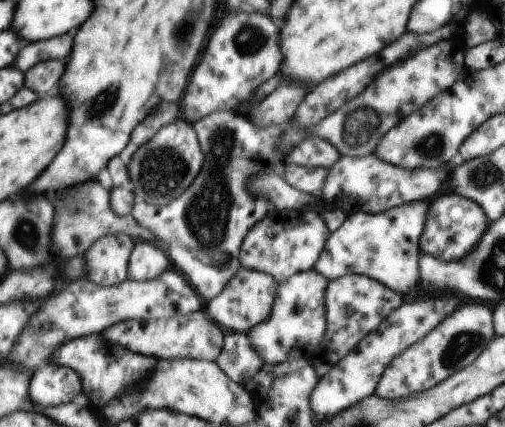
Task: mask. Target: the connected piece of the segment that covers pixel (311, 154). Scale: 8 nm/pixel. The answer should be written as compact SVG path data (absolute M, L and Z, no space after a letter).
M306 137L306 139L302 139L296 147L292 147L288 151L287 156L288 163L308 168L324 167L324 169L330 169L342 157L322 137Z

